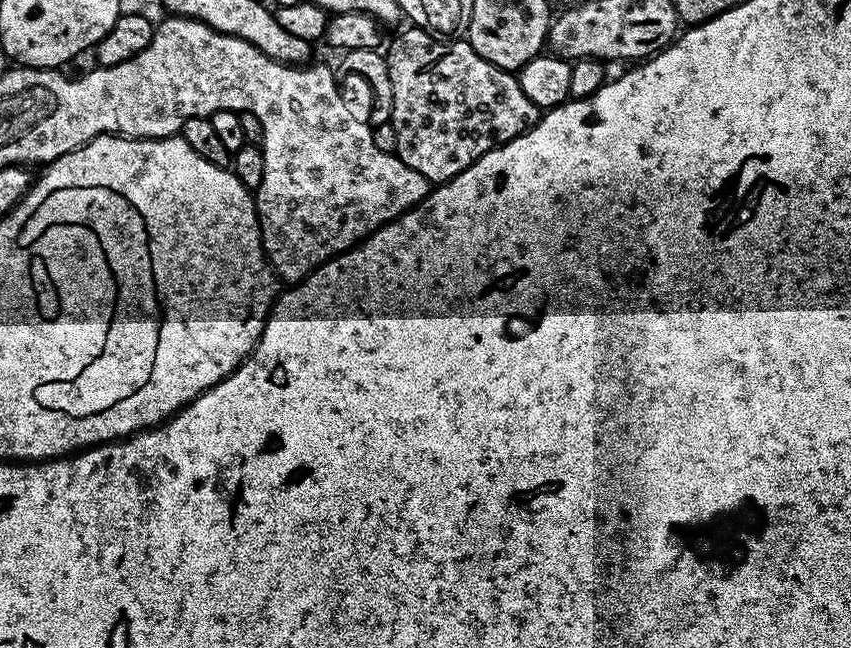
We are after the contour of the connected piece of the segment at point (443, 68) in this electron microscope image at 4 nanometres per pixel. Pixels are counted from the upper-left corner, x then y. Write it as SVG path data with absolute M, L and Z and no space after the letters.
M408 26L405 32L400 32L393 38L392 45L389 46L388 52L386 51L386 59L390 74L390 90L392 91L392 119L390 123L394 126L394 134L398 134L395 155L399 156L402 162L406 162L406 166L410 166L410 170L418 170L418 174L425 176L433 185L453 180L455 176L462 174L462 170L466 170L466 166L478 162L478 158L482 158L482 154L494 150L499 144L505 144L518 138L524 132L529 132L540 121L542 109L523 93L517 77L513 73L486 62L486 58L479 56L474 50L474 46L468 44L467 39L437 38L420 28Z

